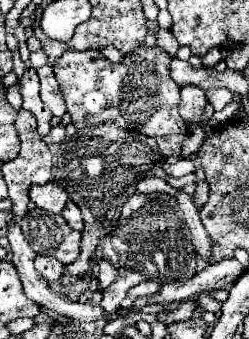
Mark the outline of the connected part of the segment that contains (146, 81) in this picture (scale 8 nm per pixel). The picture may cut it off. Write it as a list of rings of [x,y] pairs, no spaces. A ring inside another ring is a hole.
[[[142,46],[140,52],[124,56],[118,64],[102,60],[100,50],[68,50],[58,66],[54,66],[54,74],[66,100],[66,112],[78,130],[114,122],[122,130],[134,130],[154,138],[160,146],[160,154],[172,158],[180,154],[188,126],[178,114],[180,88],[172,82],[168,66],[170,56],[158,46]]]

